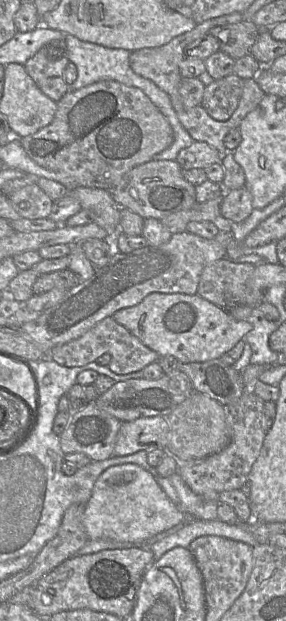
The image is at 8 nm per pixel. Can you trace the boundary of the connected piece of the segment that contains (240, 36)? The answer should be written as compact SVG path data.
M243 20L233 24L213 27L208 34L218 39L219 51L236 60L250 55L251 48L259 33L260 28L251 20Z

